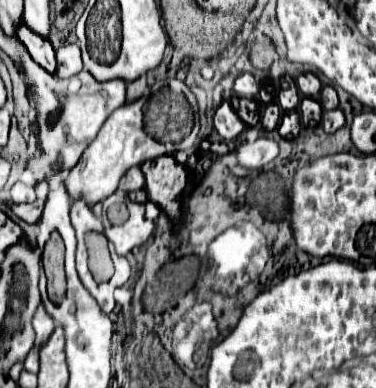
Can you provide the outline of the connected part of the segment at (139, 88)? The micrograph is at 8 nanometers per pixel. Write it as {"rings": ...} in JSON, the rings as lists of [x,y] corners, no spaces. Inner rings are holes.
{"rings":[[[146,77],[136,79],[136,81],[134,81],[134,83],[130,83],[130,85],[128,85],[128,89],[126,89],[126,103],[136,101],[138,97],[144,97],[144,93],[146,93],[146,91],[148,91]]]}

